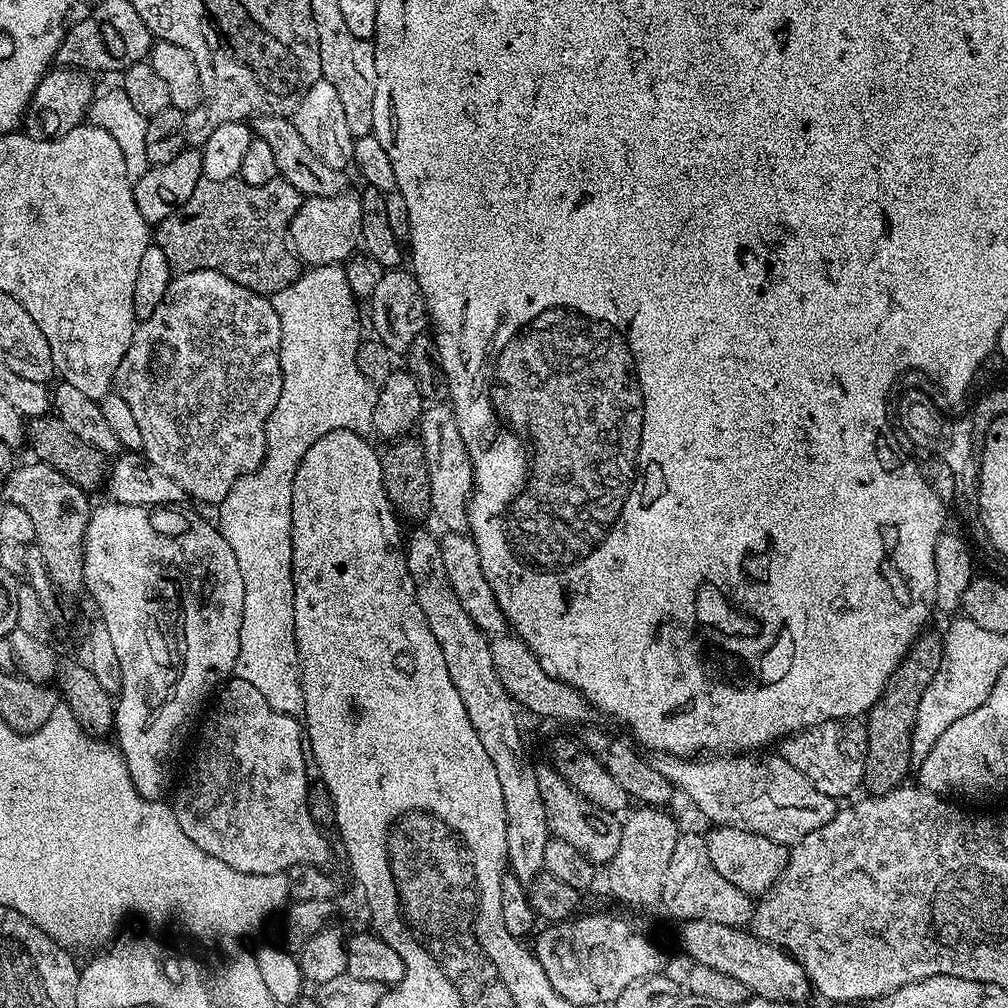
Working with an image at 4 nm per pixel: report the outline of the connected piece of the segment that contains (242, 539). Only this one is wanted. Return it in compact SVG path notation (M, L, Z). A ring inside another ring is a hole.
M321 264L309 267L307 270L301 271L299 278L294 283L282 290L278 290L270 299L274 310L278 314L281 330L282 394L278 398L278 406L274 406L274 410L266 422L268 448L264 451L264 461L256 467L256 471L248 472L242 478L238 478L238 482L234 482L230 494L226 494L226 498L218 505L218 512L220 512L218 527L222 538L226 538L226 542L230 542L230 550L234 550L234 558L238 562L238 571L242 574L242 590L244 591L242 594L242 634L238 642L235 679L250 682L250 686L256 687L262 693L262 698L266 698L266 702L270 702L270 706L274 710L278 710L287 716L300 718L304 715L304 695L300 685L300 659L298 658L298 646L296 645L296 635L294 634L294 578L292 577L292 491L294 490L294 474L298 470L306 450L310 450L310 446L314 446L314 442L318 442L318 438L322 438L334 430L350 430L365 438L373 435L372 423L374 422L378 388L377 385L370 383L366 378L362 378L362 370L358 370L356 355L362 339L360 312L356 309L358 298L350 290L348 269L344 264Z

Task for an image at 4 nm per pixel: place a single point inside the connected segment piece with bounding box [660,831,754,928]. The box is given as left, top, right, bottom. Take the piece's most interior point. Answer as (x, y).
(692, 890)

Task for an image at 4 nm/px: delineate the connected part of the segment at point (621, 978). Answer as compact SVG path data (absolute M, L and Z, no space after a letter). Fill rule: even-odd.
M604 912L598 916L579 916L571 922L544 926L534 936L538 962L542 962L550 986L554 986L566 1002L574 1006L611 1005L630 982L638 982L638 978L654 976L661 971L660 952L638 925L631 924L624 916L607 916Z

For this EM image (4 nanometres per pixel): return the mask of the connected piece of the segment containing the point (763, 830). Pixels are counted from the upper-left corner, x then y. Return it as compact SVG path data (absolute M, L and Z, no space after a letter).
M662 752L653 755L651 761L654 770L670 781L677 793L684 792L685 798L716 826L740 828L791 846L836 816L837 801L822 794L802 770L794 770L779 754L761 760L758 757L756 754L712 754L707 758L689 758Z

